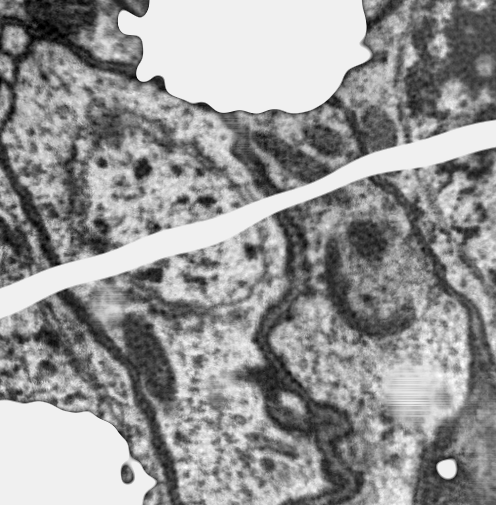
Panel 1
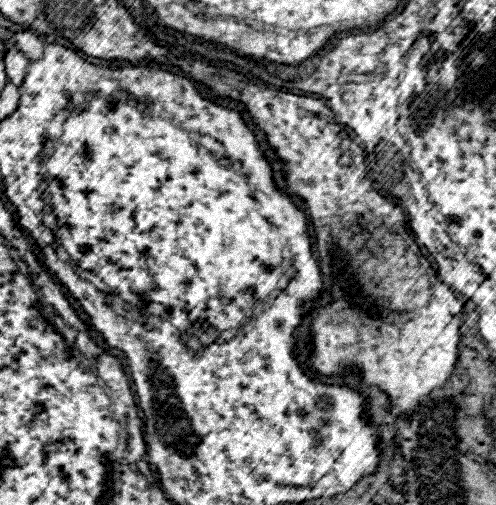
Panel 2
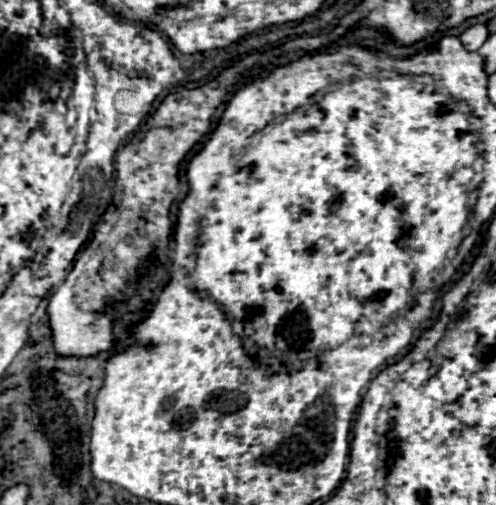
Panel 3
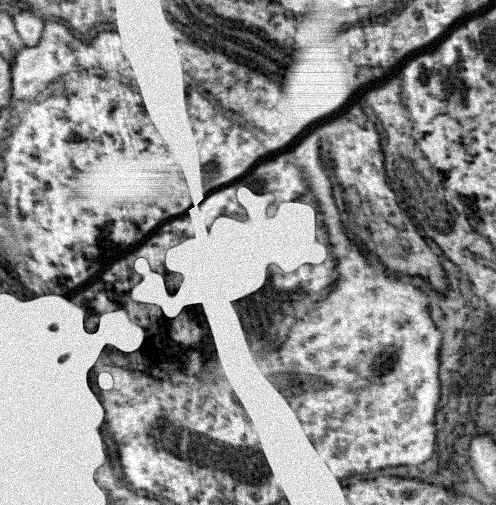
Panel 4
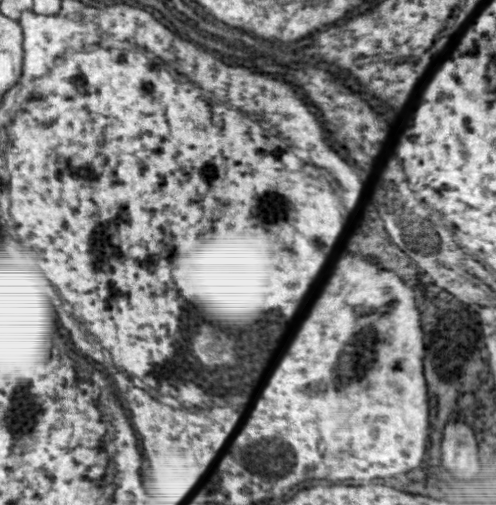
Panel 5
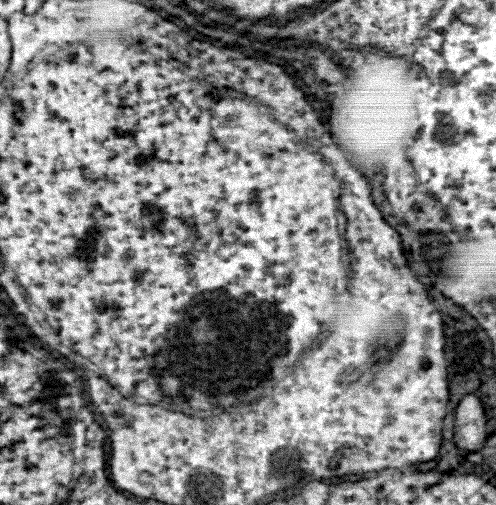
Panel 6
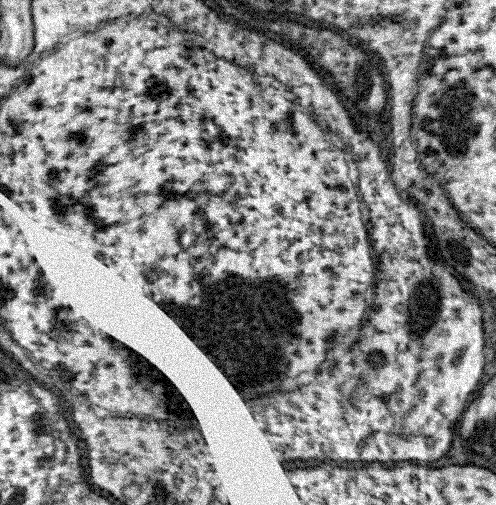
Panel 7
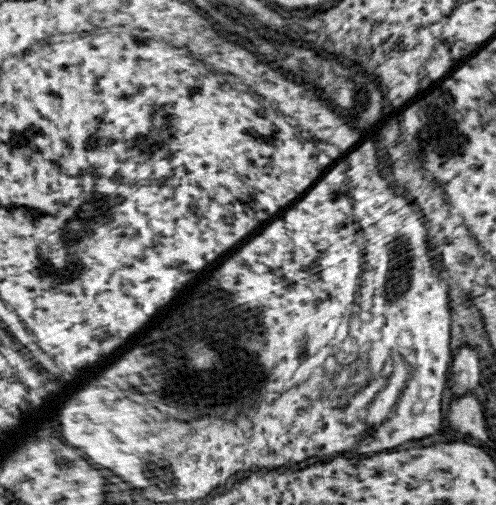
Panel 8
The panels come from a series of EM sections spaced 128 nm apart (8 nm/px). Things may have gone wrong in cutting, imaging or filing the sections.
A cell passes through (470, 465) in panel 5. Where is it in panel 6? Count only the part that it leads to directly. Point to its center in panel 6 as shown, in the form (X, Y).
(470, 420)

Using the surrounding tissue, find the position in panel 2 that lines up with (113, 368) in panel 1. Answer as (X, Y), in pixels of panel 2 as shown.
(114, 355)

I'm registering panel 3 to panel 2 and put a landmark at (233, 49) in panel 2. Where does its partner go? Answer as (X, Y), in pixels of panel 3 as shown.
(248, 46)

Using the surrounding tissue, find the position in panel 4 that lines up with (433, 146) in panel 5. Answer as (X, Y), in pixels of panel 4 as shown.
(452, 133)

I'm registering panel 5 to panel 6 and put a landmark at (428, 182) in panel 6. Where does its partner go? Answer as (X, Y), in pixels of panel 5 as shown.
(413, 176)

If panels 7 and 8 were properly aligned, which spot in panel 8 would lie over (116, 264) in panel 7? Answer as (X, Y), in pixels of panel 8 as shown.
(106, 294)

